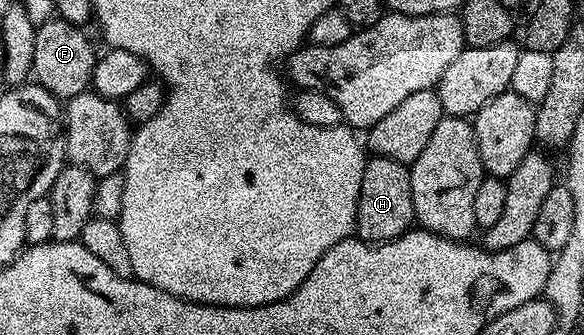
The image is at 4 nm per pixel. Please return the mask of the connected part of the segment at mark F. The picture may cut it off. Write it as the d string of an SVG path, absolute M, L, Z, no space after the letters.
M51 19L43 21L36 28L36 52L32 54L33 80L42 85L53 97L69 99L87 92L94 74L96 52L94 45L86 38L85 28L73 25L71 21Z

